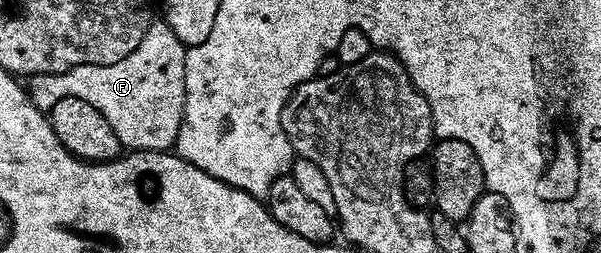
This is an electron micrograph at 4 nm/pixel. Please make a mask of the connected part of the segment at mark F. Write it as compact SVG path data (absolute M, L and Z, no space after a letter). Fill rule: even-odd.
M155 19L137 47L117 63L79 64L65 72L38 73L28 78L25 88L43 112L63 97L77 97L103 113L124 148L168 152L174 148L184 117L186 54L187 47L167 22Z

